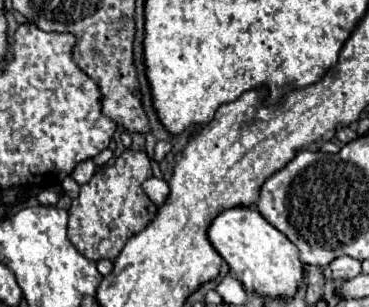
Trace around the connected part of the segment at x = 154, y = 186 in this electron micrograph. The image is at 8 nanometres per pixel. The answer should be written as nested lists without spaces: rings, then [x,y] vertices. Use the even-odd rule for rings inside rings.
[[[149,178],[143,182],[143,190],[145,194],[157,204],[161,206],[165,200],[167,200],[167,194],[169,194],[169,186],[165,180],[159,180],[159,178]]]

